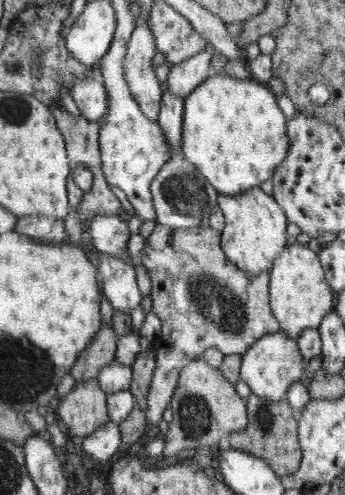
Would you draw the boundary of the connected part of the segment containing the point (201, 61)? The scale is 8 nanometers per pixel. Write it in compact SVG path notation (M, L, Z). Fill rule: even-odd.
M208 43L205 52L171 67L169 79L163 84L179 97L189 97L212 74L211 59L215 47Z

